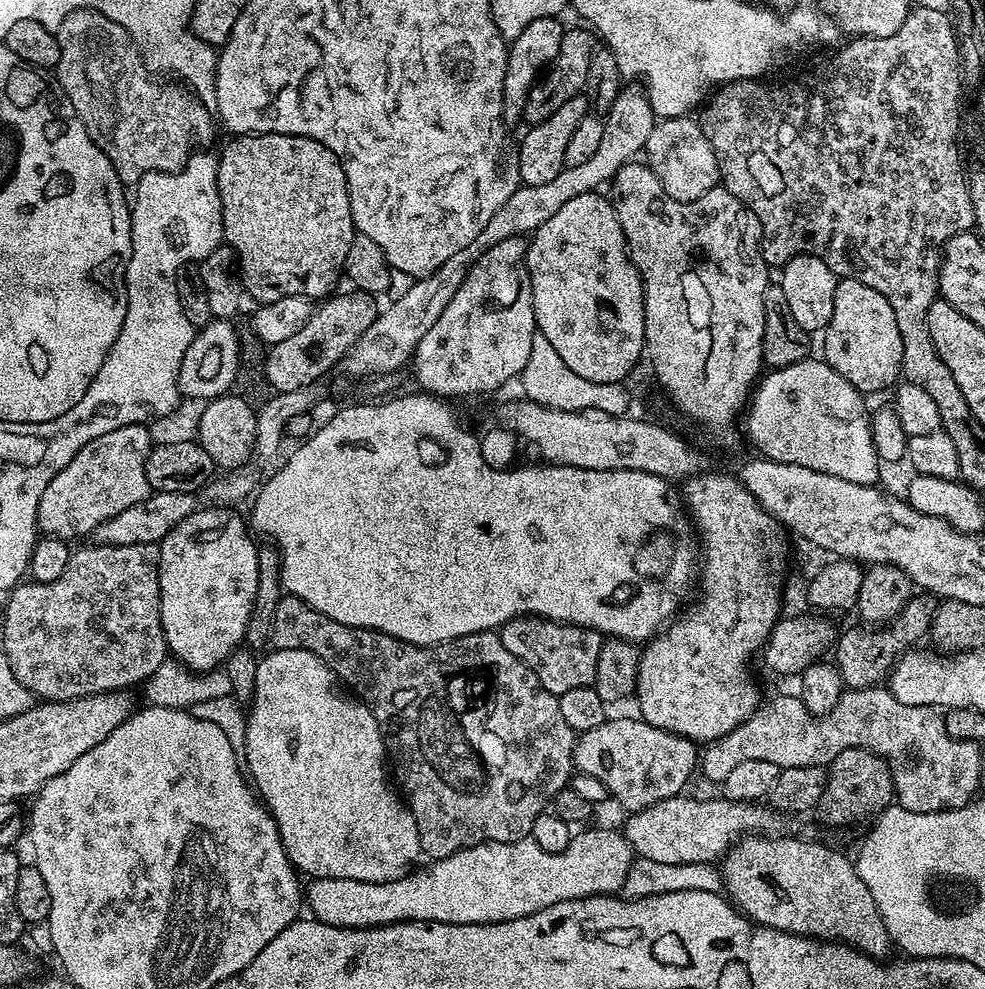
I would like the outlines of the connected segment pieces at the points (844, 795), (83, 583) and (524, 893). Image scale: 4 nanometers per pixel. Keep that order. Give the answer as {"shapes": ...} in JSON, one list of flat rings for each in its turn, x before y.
{"shapes":[[[865,748,842,750,842,754,838,754,838,758,834,758,831,764,827,765,827,769,828,781,818,805,818,813,820,812,821,818,830,827,848,828,851,824,862,823,863,820,869,819,868,821,871,821,893,803,892,775,888,773,888,764,878,754,874,754]],[[89,543,88,548,76,548,73,551,70,562,66,562,66,570,62,570,62,575,54,578,54,582,46,582,45,584,38,584,35,582,21,582,7,593,8,605,4,608,4,648,2,654,9,660,10,669,14,672,15,678,32,693,33,697,39,698,44,702,51,702,53,700,77,700,83,696,93,696,94,694,102,694,103,692,118,692,121,690,131,689,131,684,137,686,143,685,148,680,164,660,169,659,170,653,168,651,168,643,164,641,164,631,162,630,162,618,160,617,160,545,159,544,139,544,138,546,110,546,109,544,94,544]],[[588,826,577,831,573,835,570,846,566,846,566,850,562,854,546,854,546,850,542,850,542,846,538,846,538,842,534,842,531,838,525,838,514,842,488,842,487,844,475,844,469,848,460,848,446,858,425,863,425,868,417,867,408,875,398,878,394,882,358,882,350,878,312,878,306,884,306,908,307,911,308,908,312,911,309,913,315,919,339,928,377,928,380,924,397,924,403,920,426,920,428,922,446,922,447,924,497,924,498,922,529,916,546,906,554,906,554,902,566,902,567,900,586,898,587,896,610,896,619,893,634,859,632,848,628,845,628,840,624,837,623,831,616,829,615,832,612,828,592,827]]]}

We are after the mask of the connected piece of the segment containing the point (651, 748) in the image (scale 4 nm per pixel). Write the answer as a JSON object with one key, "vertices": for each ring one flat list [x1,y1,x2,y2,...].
{"vertices":[[628,716,609,718,602,722,602,726,594,726,594,730,579,733,576,738,576,749,572,755,572,762,576,772,591,774,606,786,609,797,617,800,622,807,628,808,629,813,641,812,643,808,654,806,671,796,679,796,685,791,692,771,698,768,698,748,693,741,684,736,676,736,661,728,650,726,645,720]]}

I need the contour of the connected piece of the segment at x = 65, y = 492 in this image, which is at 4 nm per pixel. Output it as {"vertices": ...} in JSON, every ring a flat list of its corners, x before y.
{"vertices":[[131,424,86,442,86,446,50,478,50,486,42,490,37,529,45,537,72,542,75,536,87,537,102,522,114,518,114,514,122,514,122,510,134,506,134,502,146,499,150,495,146,458,154,446,148,430,143,424]]}

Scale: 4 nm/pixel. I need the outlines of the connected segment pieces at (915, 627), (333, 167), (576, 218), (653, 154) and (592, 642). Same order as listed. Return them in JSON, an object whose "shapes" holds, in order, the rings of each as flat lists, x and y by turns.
{"shapes":[[[916,594,890,621,890,626,883,630,869,630,867,627,859,626,860,628,841,631,834,645,834,663,844,680,845,689,875,688,881,682,887,681,897,660,905,652,915,649,919,645,916,643,923,636,925,639,929,635,937,603,937,597,931,594]],[[262,132,251,136,231,137,232,141,218,152,216,169,218,170,218,194,222,202,222,222,224,223,224,240,231,248,238,261,238,275,243,280,246,290,258,302,269,304,278,298,287,296,306,296,324,298,333,291,336,279,341,279,346,262,346,254,350,254,350,242,354,235,354,225,350,214,350,198,346,186,346,174,336,161,336,156,322,142,311,140,305,136,287,136,277,132]],[[599,191,578,194,578,198,570,198,570,202,550,218,550,222,542,222,527,241,524,265,528,267,528,281,532,287,536,331,547,338,562,362,566,362,578,378,599,384,618,384,627,381,632,367,642,360,646,352,644,287,628,256,628,243,624,240,624,231,611,199,600,195]],[[691,115,657,119,646,140,643,155,658,182,662,182,662,190,678,202,694,202,694,198,702,198,702,194,720,184,720,167,718,158,714,158,714,146,710,146,710,138,706,138]],[[515,616,500,627,498,635,502,646,506,646,514,658,526,662,526,666,538,674,538,682,542,682,550,694,560,697,566,694,566,690,595,685,598,654,605,637,594,629,577,624,561,624,558,620,544,620,541,616]]]}

